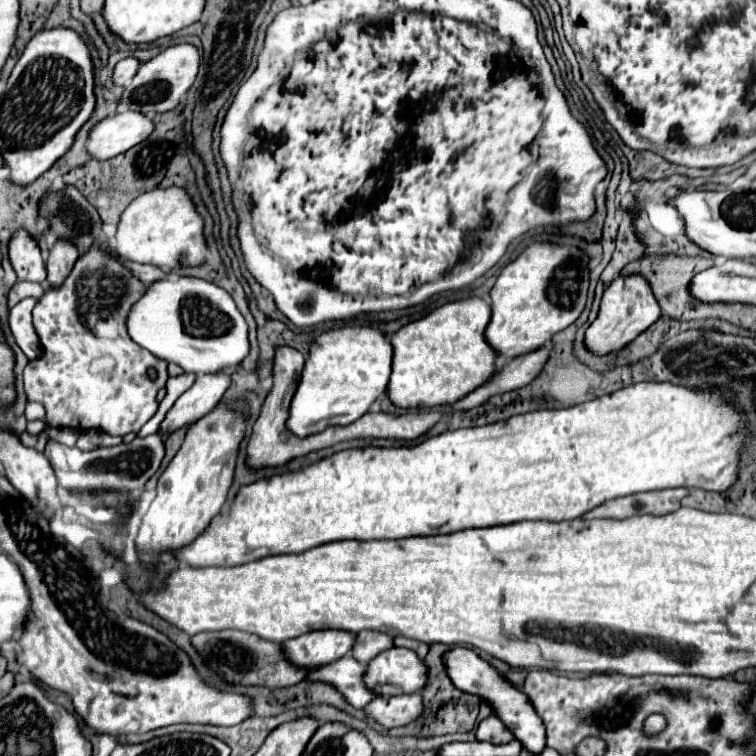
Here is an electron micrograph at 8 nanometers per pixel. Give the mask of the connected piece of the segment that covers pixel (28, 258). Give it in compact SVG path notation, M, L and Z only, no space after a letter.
M18 231L10 243L10 261L18 281L32 281L40 285L46 281L46 263L36 241L26 231Z

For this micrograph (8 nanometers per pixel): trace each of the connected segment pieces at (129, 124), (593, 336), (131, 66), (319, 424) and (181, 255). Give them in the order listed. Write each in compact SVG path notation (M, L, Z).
M116 113L98 121L86 139L86 151L98 161L112 159L138 145L152 131L152 121L138 113Z
M636 275L634 277L616 277L612 281L612 285L604 291L604 297L600 303L600 313L598 313L596 321L586 329L586 347L592 355L598 355L598 357L620 351L658 319L660 319L660 307L646 281Z
M128 57L128 59L122 59L116 67L114 67L114 73L112 73L112 83L114 85L120 85L120 87L126 87L130 83L130 79L136 75L136 69L138 69L138 61Z
M342 327L322 333L310 347L296 395L290 405L286 429L308 437L330 425L350 425L368 413L370 405L386 391L392 369L392 345L382 331L372 327Z
M170 187L170 189L146 191L140 197L136 197L126 207L126 211L122 213L120 223L118 223L118 231L116 231L116 251L118 251L120 257L124 257L128 261L150 263L150 265L156 265L164 271L176 271L176 269L182 269L182 267L200 265L206 259L206 241L204 241L202 227L204 227L204 221L196 213L194 203L190 201L190 197L184 189Z

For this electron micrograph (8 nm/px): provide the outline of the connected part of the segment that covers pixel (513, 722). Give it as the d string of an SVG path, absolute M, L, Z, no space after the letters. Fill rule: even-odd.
M454 647L454 649L446 651L442 655L442 659L444 659L444 667L446 667L450 681L454 681L454 687L458 687L460 691L466 691L466 693L482 695L482 699L486 699L492 705L494 713L500 715L500 719L506 723L506 727L514 733L514 737L522 743L522 747L528 749L532 755L540 755L544 751L544 747L546 747L544 723L542 723L542 719L538 719L534 707L530 707L530 701L526 699L526 695L520 695L520 689L512 687L502 675L498 675L498 671L490 663L480 659L472 649Z

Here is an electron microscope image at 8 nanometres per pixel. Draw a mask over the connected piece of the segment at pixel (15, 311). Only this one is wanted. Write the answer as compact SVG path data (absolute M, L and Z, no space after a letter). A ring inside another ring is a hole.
M30 297L30 299L22 299L16 307L10 309L10 329L14 333L16 343L26 353L28 359L38 359L42 355L40 339L38 339L34 325L32 325L34 305L36 305L36 301Z

